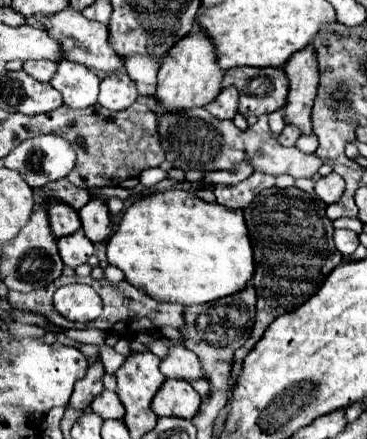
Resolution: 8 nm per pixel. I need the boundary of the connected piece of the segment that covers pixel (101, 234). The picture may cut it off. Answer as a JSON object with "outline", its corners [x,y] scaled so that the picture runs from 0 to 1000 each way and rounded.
{"outline":[[[245,451],[240,465],[213,487],[223,501],[223,524],[251,551],[278,551],[305,533],[300,478],[283,456]]]}

